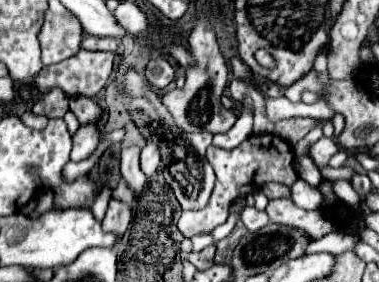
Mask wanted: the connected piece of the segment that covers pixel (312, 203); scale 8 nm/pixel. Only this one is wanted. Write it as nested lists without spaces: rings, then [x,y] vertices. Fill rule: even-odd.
[[[297,180],[293,186],[291,186],[291,200],[299,206],[299,208],[305,208],[305,210],[321,210],[321,204],[323,204],[323,196],[317,188],[309,186],[305,180]]]

